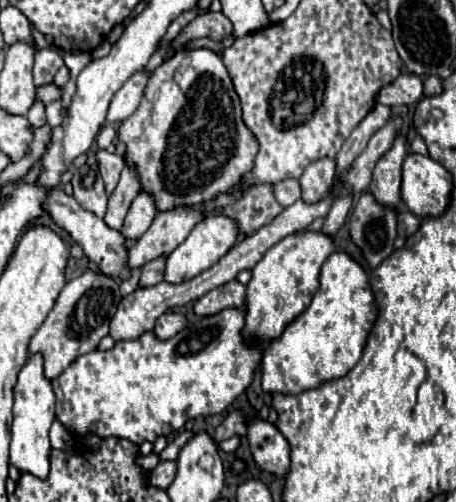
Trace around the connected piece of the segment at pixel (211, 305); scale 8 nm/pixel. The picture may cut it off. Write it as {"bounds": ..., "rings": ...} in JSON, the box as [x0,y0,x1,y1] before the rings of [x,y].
{"bounds":[194,280,246,316],"rings":[[[230,280],[228,284],[222,284],[220,288],[214,288],[212,292],[196,300],[194,312],[198,316],[210,316],[224,308],[242,308],[244,300],[246,300],[246,286],[240,284],[238,280]]]}

